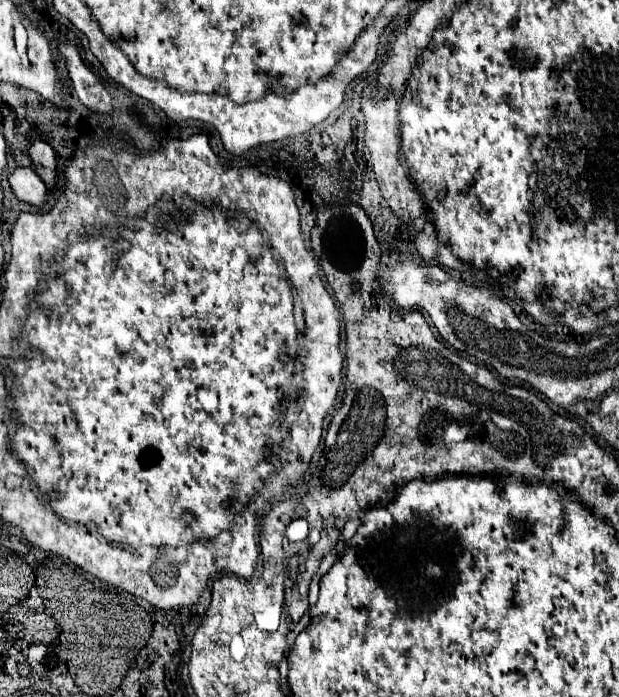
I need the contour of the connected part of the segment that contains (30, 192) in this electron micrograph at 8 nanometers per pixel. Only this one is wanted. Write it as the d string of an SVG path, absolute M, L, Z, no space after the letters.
M15 168L9 174L9 186L13 194L33 206L43 206L47 200L47 188L33 168Z

